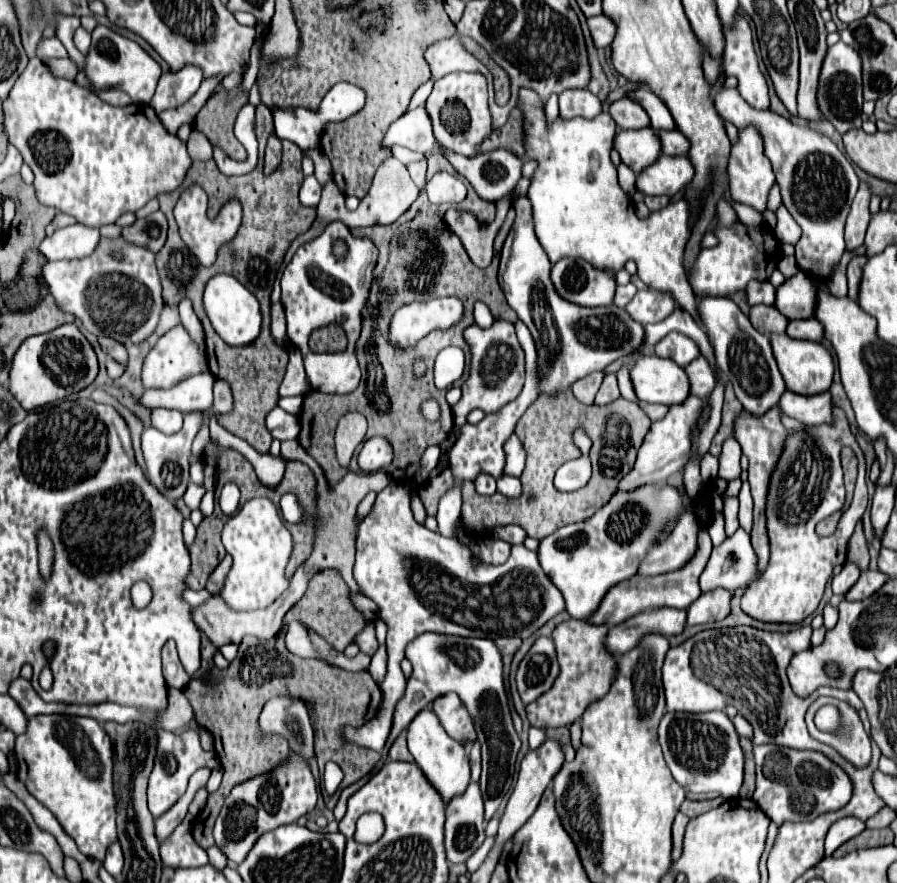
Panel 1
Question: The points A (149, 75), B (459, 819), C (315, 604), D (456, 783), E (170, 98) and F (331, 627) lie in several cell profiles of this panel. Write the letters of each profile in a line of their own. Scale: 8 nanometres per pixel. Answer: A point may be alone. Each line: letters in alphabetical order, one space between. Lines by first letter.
A
B
C F
D
E

